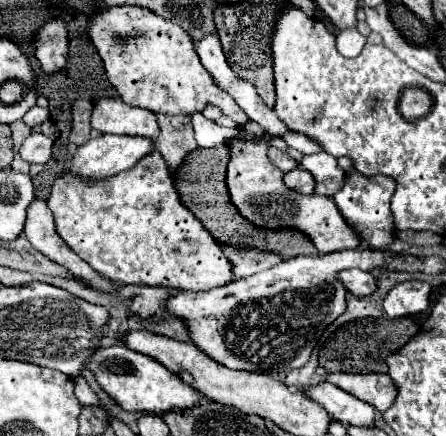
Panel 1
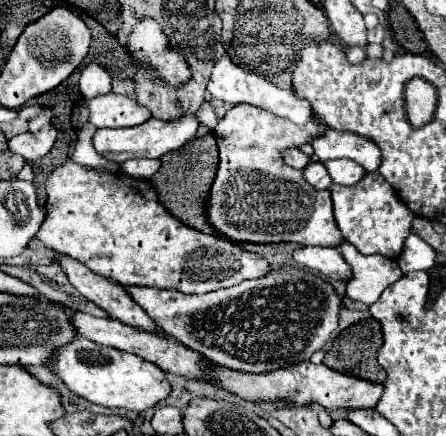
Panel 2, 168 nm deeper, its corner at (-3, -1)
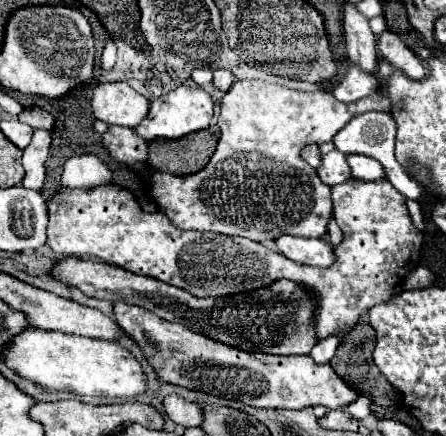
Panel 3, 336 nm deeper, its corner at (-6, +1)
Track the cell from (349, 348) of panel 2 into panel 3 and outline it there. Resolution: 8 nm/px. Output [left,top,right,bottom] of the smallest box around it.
[330,322,400,408]

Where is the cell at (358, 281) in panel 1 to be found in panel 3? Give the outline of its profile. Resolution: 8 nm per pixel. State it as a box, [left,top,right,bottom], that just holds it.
[274,236,334,266]

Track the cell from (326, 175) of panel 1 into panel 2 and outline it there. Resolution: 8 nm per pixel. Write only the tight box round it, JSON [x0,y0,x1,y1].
[323,160,365,186]

